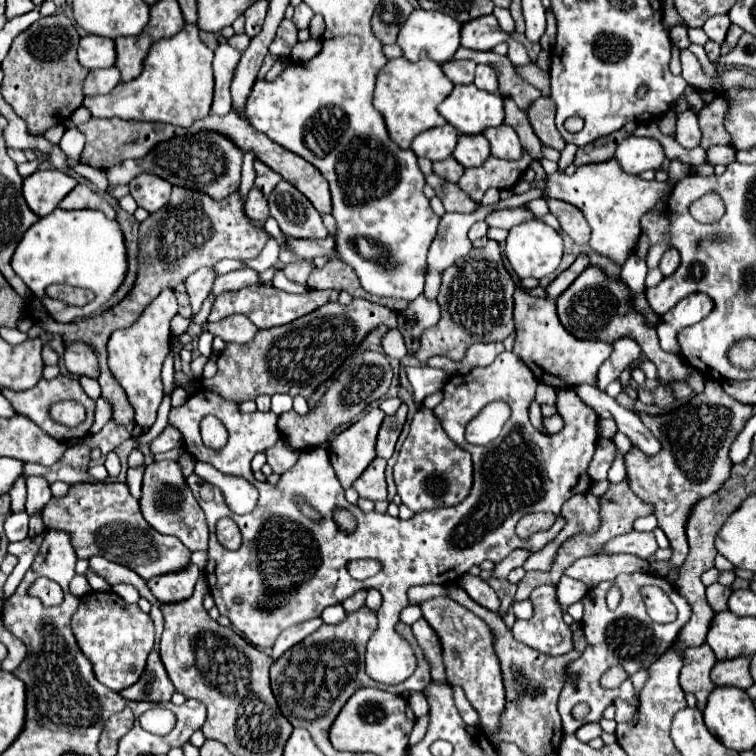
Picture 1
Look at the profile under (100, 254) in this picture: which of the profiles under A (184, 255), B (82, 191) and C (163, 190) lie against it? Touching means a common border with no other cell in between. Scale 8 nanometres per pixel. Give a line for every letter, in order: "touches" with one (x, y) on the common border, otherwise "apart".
A: touches (52, 315)
B: touches (85, 208)
C: apart

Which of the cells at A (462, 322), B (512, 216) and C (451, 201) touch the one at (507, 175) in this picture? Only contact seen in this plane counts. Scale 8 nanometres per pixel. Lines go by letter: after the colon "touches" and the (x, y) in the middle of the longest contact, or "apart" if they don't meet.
A: apart
B: apart
C: touches (468, 193)

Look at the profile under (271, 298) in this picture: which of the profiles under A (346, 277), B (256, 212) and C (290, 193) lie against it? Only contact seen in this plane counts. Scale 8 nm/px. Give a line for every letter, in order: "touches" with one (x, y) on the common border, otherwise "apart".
A: touches (325, 289)
B: apart
C: apart

